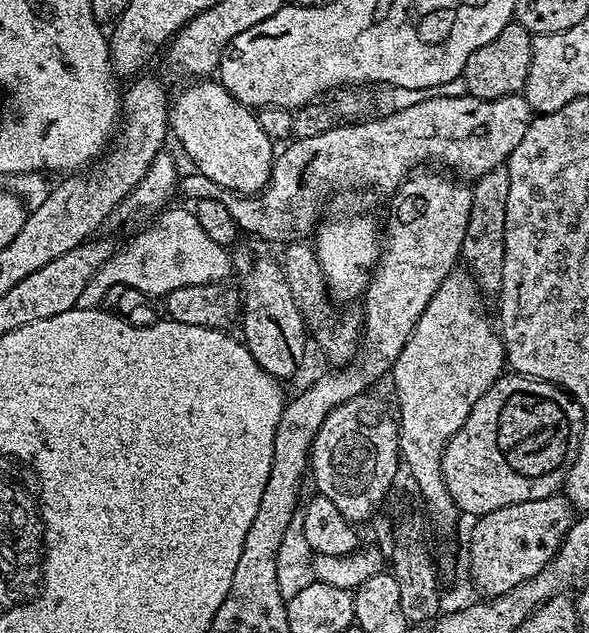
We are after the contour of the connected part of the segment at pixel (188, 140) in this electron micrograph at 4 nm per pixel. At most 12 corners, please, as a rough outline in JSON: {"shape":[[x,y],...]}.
{"shape":[[219,80],[171,99],[195,173],[258,194],[274,143]]}

